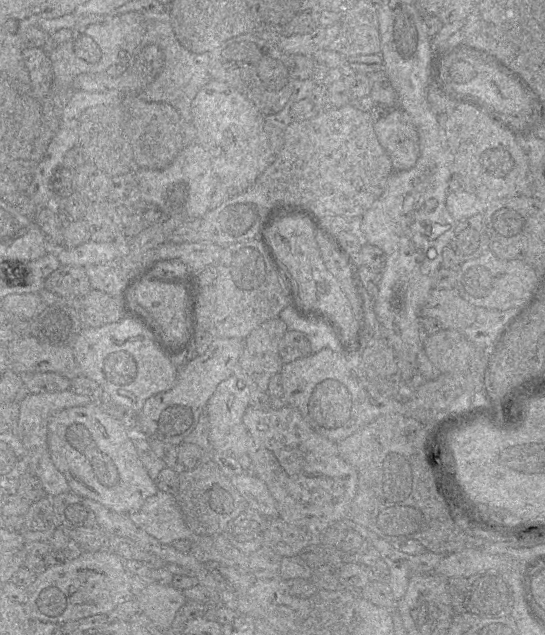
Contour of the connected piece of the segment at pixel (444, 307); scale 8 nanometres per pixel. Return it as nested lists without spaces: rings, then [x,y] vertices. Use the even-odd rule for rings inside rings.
[[[432,289],[420,310],[421,318],[436,319],[443,330],[461,331],[473,324],[476,307],[466,301],[456,289]]]

